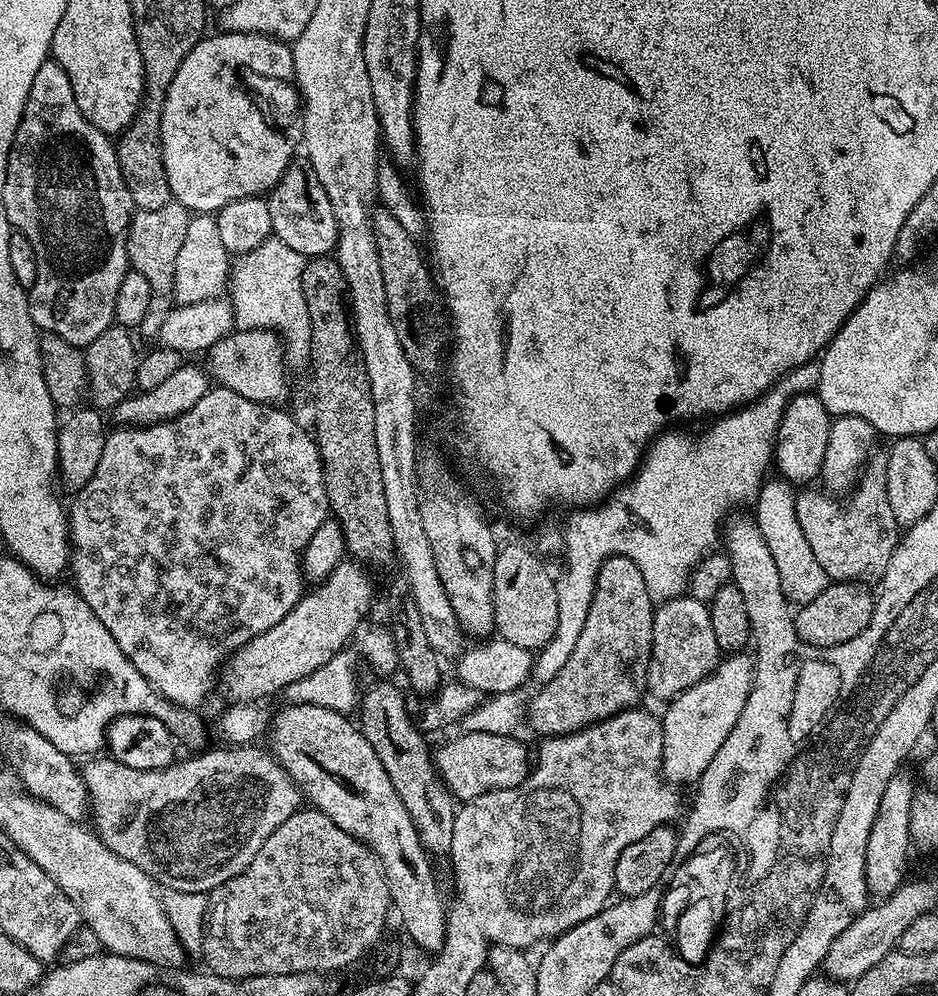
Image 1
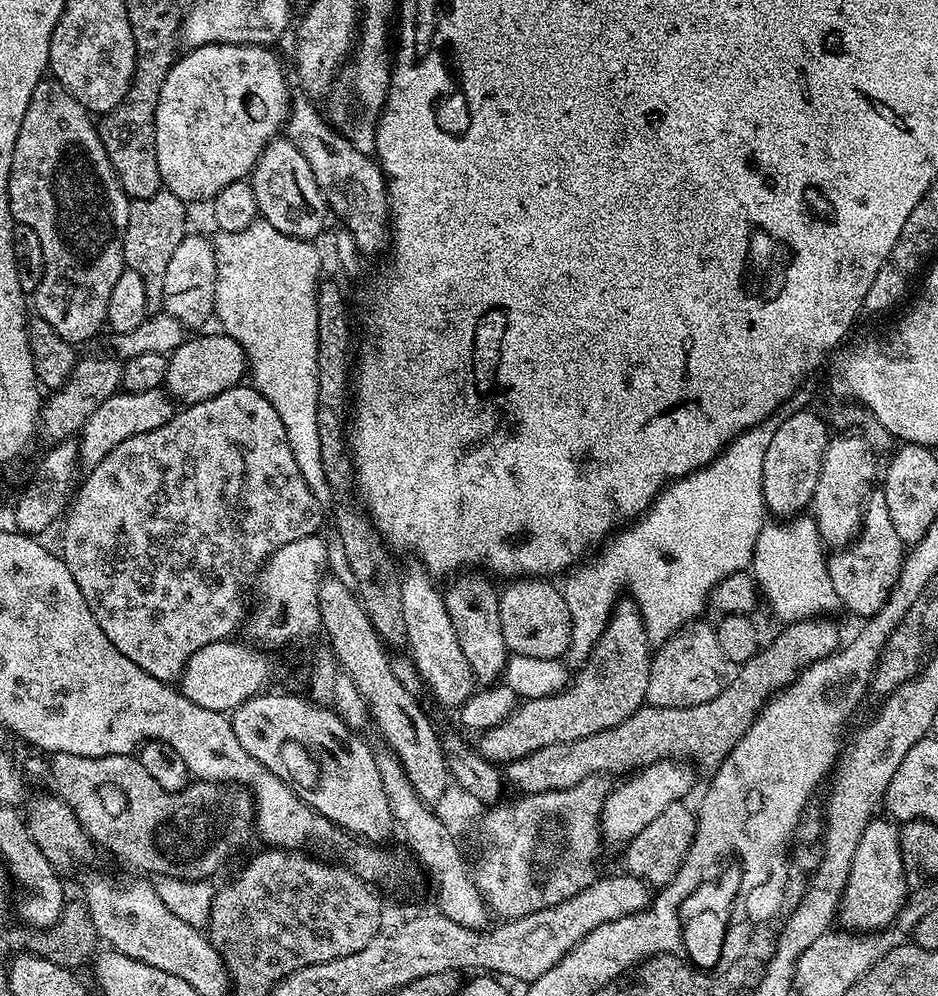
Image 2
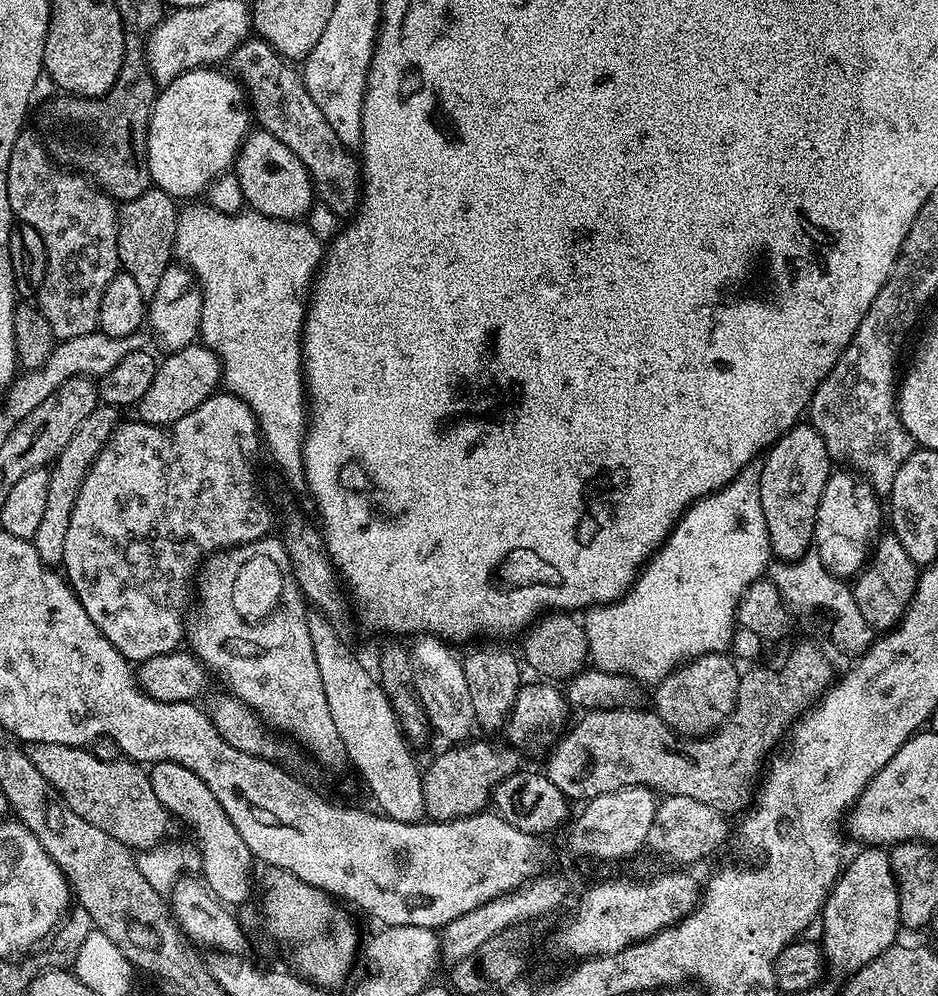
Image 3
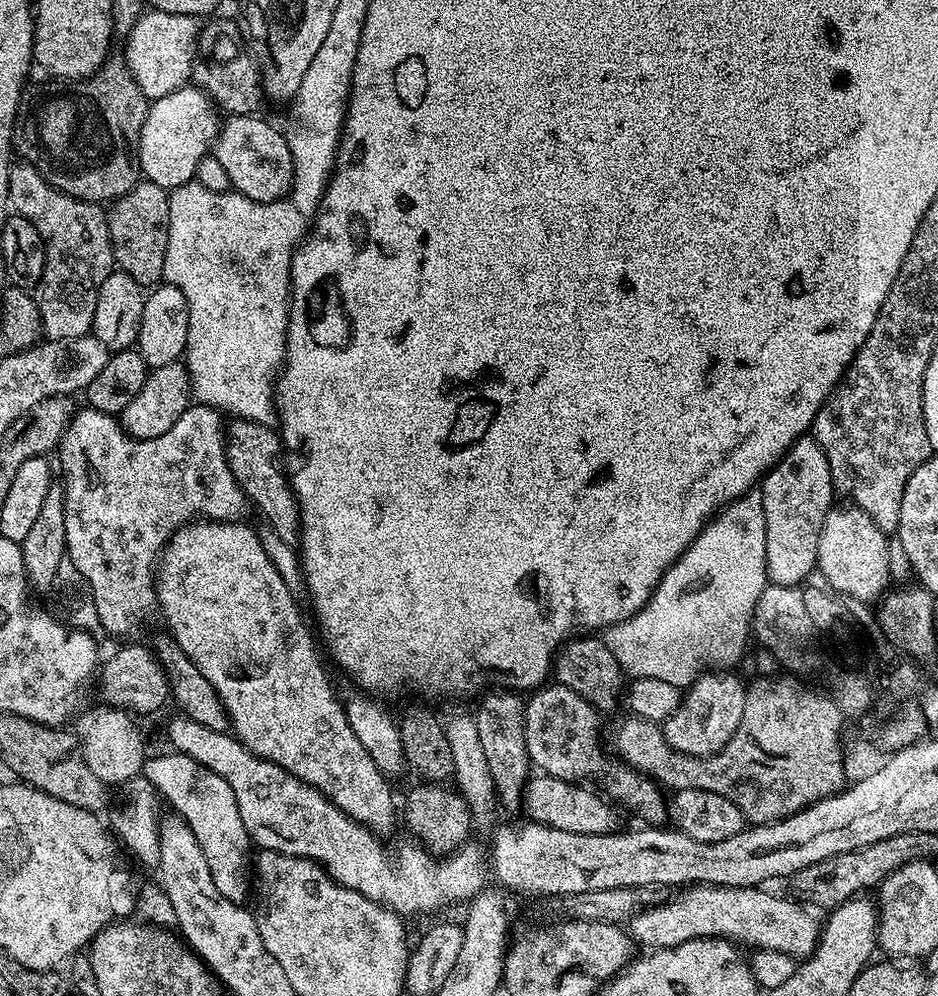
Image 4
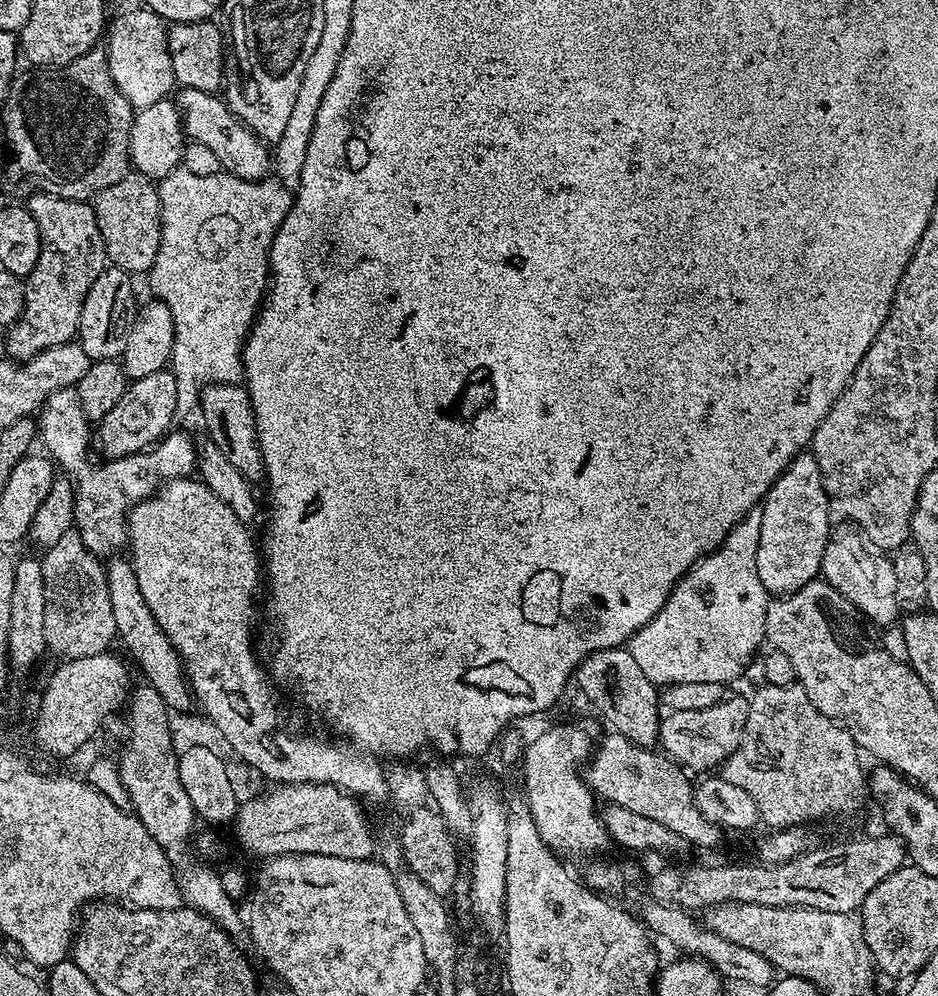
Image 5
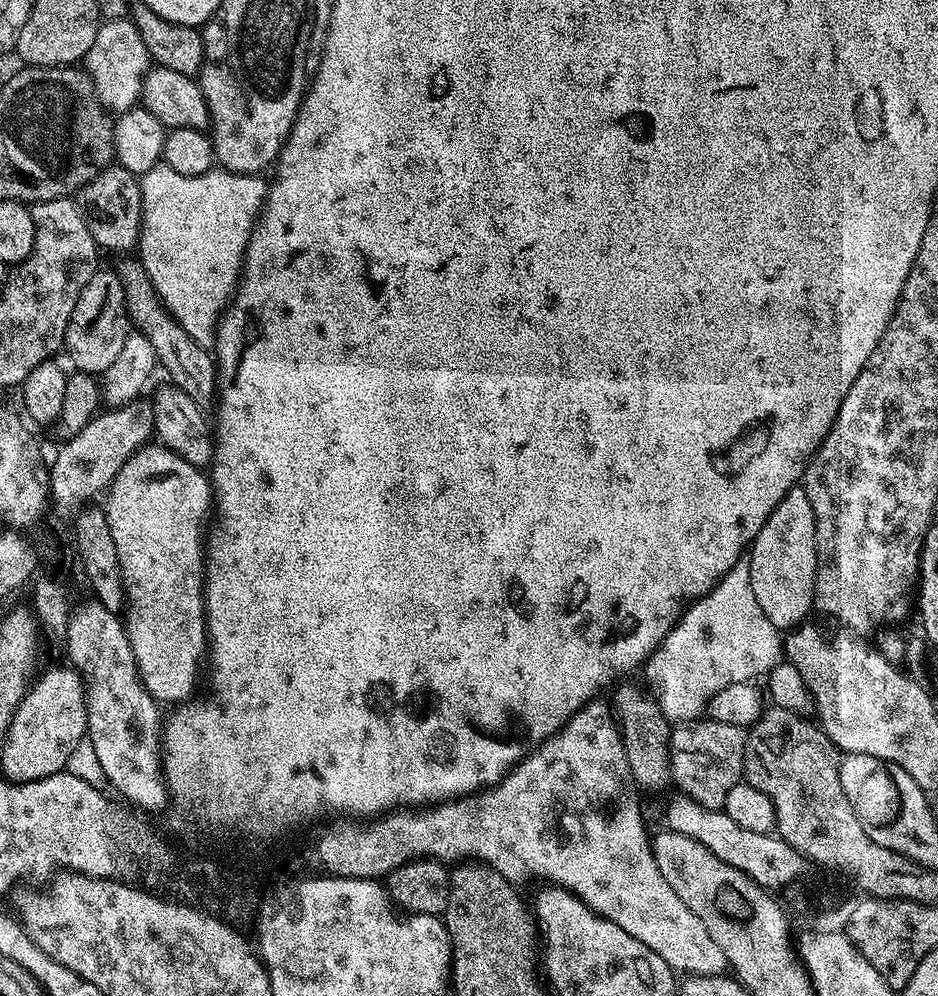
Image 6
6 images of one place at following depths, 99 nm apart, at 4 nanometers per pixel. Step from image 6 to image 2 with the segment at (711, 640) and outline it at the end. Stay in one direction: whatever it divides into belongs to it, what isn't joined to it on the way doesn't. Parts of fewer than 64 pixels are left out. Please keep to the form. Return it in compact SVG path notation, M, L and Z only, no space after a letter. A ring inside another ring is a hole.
M779 415L763 420L749 432L743 432L738 439L732 440L728 447L716 459L711 460L705 468L691 472L689 476L683 476L680 480L671 481L639 520L617 531L603 545L600 551L604 552L597 551L591 559L584 562L589 564L581 563L563 577L565 580L564 584L562 583L562 591L566 606L570 610L572 623L570 646L566 653L569 669L579 668L586 662L586 658L590 658L598 638L602 638L606 630L613 608L621 599L620 591L627 584L632 591L629 592L631 599L639 604L644 623L648 626L649 641L659 646L681 628L686 628L703 617L700 615L703 614L704 608L706 612L709 607L712 588L715 584L722 582L722 578L730 574L745 571L751 565L752 551L759 532L766 523L766 509L762 494L762 462L766 462L766 450L770 447L770 438L774 438L780 422Z

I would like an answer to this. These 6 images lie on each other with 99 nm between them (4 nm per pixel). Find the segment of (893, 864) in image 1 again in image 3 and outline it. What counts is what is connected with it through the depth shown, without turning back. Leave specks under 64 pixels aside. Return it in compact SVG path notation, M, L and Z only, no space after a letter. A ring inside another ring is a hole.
M864 846L859 849L861 852L853 858L852 861L843 865L840 878L837 880L836 885L832 887L832 892L826 898L824 903L824 910L822 913L822 924L824 920L824 940L822 939L822 951L824 953L824 959L827 967L832 968L836 972L844 972L843 974L851 974L857 972L862 966L866 966L874 958L878 958L878 954L882 954L888 948L892 947L893 944L897 943L898 936L896 931L901 931L902 925L900 922L900 899L898 898L898 886L896 885L896 879L892 873L892 863L888 857L888 852L880 846Z

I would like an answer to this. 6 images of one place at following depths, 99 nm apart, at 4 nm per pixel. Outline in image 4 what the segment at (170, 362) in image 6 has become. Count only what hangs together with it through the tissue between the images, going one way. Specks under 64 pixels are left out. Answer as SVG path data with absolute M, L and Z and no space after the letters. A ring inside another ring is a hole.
M240 420L237 423L236 432L229 431L224 438L226 450L226 462L238 482L238 486L248 497L251 507L261 512L263 523L274 526L278 538L282 542L293 546L300 543L300 504L296 501L296 495L292 493L292 481L282 463L282 445L275 427L267 424L259 424L253 420Z

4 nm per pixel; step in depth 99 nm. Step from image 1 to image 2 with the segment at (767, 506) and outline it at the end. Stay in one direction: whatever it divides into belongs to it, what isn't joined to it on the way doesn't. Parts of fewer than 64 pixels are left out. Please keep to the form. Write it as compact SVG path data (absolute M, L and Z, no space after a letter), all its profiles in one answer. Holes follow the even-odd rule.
M813 517L767 521L752 551L750 570L757 587L781 623L815 619L839 607L834 584L829 576L824 544Z

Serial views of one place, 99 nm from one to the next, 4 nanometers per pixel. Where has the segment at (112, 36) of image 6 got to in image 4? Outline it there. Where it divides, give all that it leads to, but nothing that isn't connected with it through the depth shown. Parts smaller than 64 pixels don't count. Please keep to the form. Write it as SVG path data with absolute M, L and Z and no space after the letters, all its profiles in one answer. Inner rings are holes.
M155 10L145 11L143 16L134 22L130 34L123 41L122 55L128 63L134 82L147 96L149 101L162 98L189 83L192 65L198 59L198 37L201 25L197 17L186 14L166 14Z

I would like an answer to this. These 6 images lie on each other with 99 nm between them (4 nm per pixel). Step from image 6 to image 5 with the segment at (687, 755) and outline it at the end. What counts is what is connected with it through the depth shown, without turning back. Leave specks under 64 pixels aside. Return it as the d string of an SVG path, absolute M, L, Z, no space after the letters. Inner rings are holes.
M731 696L719 700L706 710L678 710L668 712L661 719L658 744L669 760L675 760L681 768L691 770L693 773L696 771L708 774L719 769L724 761L730 758L730 754L738 750L742 734L746 730L748 700L745 697Z

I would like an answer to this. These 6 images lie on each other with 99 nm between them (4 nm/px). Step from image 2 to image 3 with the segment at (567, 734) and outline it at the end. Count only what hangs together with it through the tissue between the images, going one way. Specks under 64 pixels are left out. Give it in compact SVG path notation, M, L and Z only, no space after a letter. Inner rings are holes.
M488 738L469 739L467 742L448 746L441 756L432 760L429 768L422 772L422 798L424 811L433 821L458 820L462 816L473 816L489 807L493 788L503 782L507 776L520 771L520 756L512 748L492 745Z

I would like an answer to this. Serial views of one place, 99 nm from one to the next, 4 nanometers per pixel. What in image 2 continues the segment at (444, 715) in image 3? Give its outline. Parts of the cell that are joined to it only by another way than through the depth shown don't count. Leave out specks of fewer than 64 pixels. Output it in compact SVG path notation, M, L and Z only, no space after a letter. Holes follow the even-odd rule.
M405 571L400 577L402 586L402 618L406 622L407 651L412 651L412 660L421 678L428 683L432 696L444 708L459 709L470 698L478 681L458 646L458 634L454 634L454 622L444 605L441 589L435 588L433 577L427 571Z

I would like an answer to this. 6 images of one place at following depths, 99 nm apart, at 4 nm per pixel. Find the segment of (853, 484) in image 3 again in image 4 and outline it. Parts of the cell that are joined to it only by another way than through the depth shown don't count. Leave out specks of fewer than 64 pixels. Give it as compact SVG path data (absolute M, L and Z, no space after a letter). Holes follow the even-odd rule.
M853 504L835 505L827 512L826 521L822 524L822 533L818 538L817 571L826 580L825 585L834 593L846 598L858 599L869 604L879 601L887 592L890 582L890 546L887 533L873 521L862 508Z

